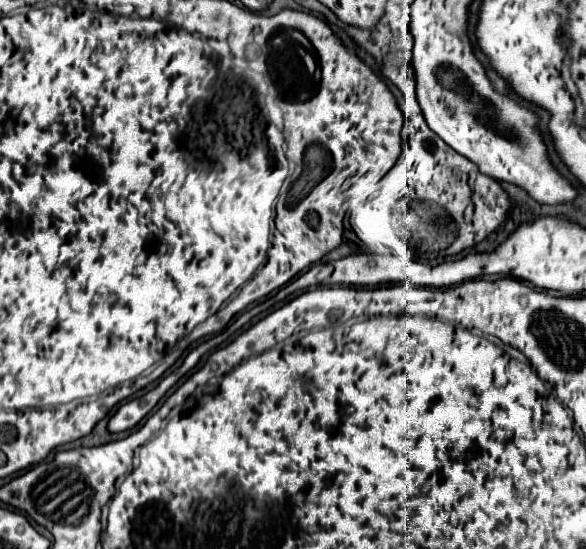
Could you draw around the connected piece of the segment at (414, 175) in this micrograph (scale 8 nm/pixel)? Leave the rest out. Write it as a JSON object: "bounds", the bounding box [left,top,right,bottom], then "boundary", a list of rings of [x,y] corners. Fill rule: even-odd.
{"bounds":[350,115,512,263],"boundary":[[[418,115],[416,121],[412,121],[412,125],[414,127],[410,127],[410,131],[412,131],[410,143],[406,141],[408,149],[402,151],[404,159],[410,163],[410,169],[394,167],[382,179],[382,187],[380,187],[378,195],[363,195],[359,199],[350,201],[350,223],[355,233],[364,231],[364,239],[360,240],[366,247],[366,254],[399,257],[399,245],[408,243],[408,247],[412,249],[416,259],[430,263],[430,261],[446,259],[446,255],[458,255],[462,251],[462,249],[454,249],[454,241],[458,241],[458,221],[464,221],[464,209],[468,205],[474,205],[474,215],[476,215],[474,237],[478,237],[478,233],[482,233],[482,239],[486,239],[494,229],[498,229],[506,221],[508,211],[512,209],[512,201],[504,189],[502,189],[502,201],[498,201],[498,197],[494,197],[494,193],[490,193],[490,185],[482,185],[482,181],[490,181],[490,177],[482,175],[472,161],[468,161],[460,153],[454,153],[454,149],[450,149],[444,141],[440,141],[440,137],[426,125],[424,117]],[[370,205],[374,205],[374,229],[370,227],[370,219],[366,221],[366,217],[370,217]]]}

